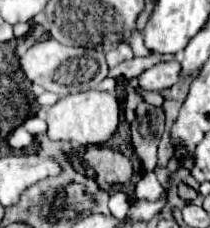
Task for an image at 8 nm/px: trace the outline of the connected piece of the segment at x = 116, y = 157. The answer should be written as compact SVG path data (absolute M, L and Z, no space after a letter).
M89 147L83 155L83 165L93 167L97 173L97 181L103 189L109 189L117 183L127 183L133 175L131 159L119 151L111 151L107 147Z

